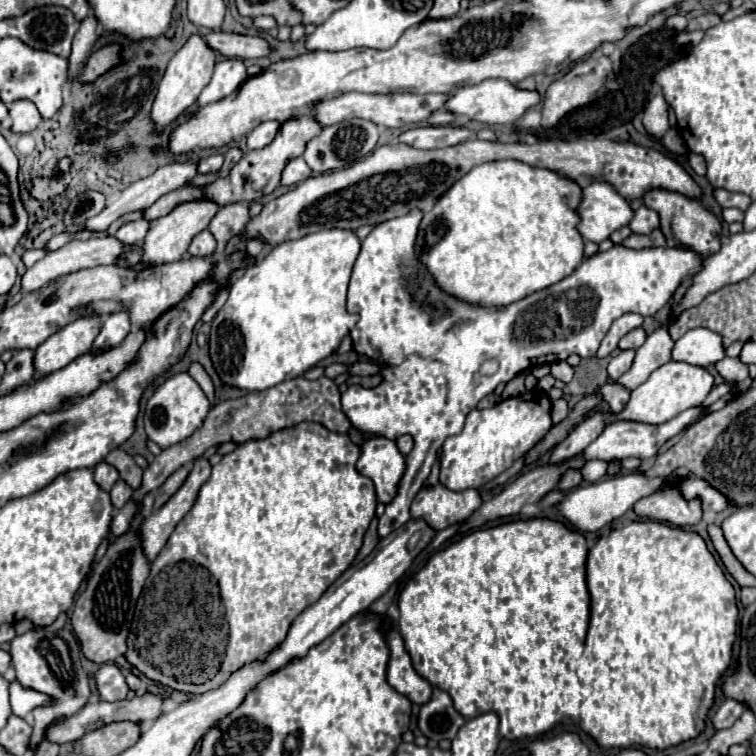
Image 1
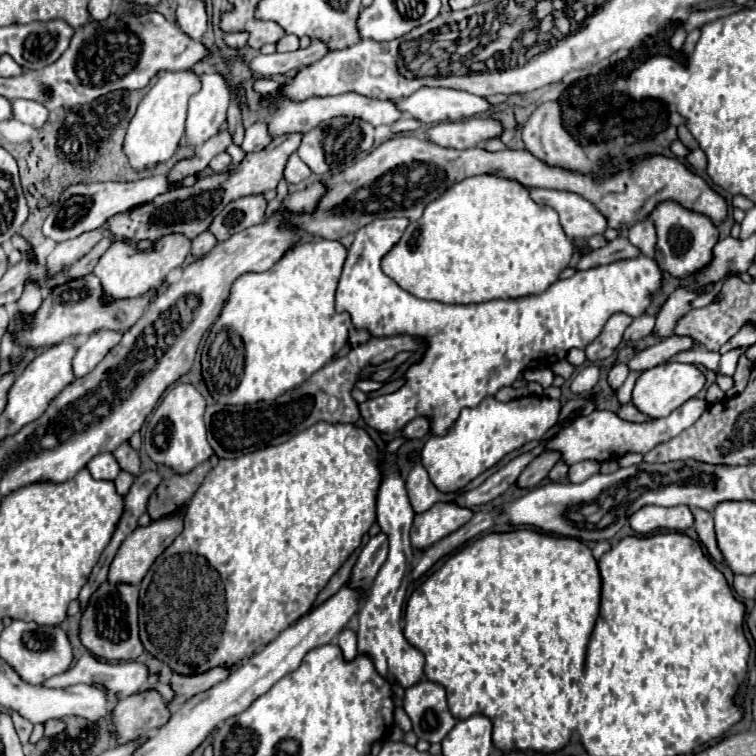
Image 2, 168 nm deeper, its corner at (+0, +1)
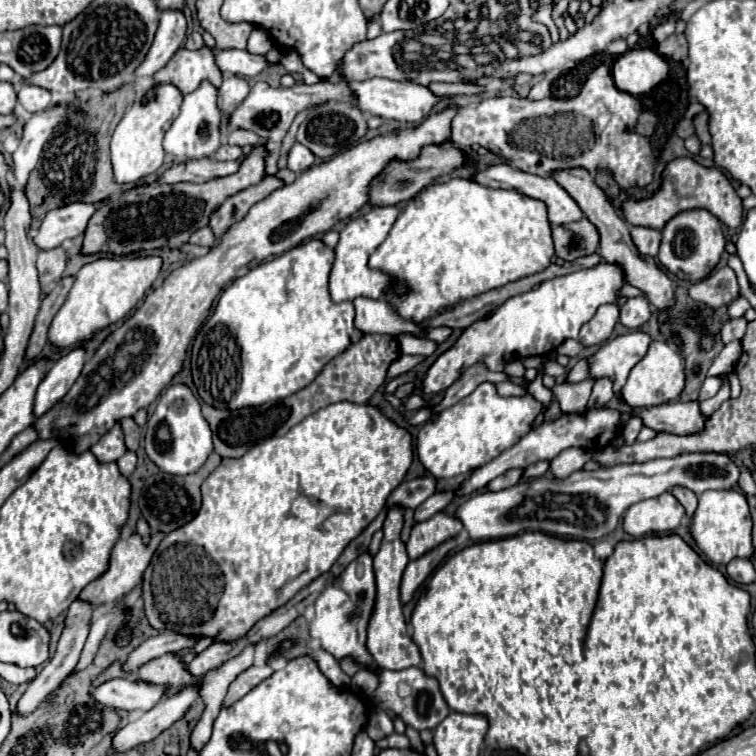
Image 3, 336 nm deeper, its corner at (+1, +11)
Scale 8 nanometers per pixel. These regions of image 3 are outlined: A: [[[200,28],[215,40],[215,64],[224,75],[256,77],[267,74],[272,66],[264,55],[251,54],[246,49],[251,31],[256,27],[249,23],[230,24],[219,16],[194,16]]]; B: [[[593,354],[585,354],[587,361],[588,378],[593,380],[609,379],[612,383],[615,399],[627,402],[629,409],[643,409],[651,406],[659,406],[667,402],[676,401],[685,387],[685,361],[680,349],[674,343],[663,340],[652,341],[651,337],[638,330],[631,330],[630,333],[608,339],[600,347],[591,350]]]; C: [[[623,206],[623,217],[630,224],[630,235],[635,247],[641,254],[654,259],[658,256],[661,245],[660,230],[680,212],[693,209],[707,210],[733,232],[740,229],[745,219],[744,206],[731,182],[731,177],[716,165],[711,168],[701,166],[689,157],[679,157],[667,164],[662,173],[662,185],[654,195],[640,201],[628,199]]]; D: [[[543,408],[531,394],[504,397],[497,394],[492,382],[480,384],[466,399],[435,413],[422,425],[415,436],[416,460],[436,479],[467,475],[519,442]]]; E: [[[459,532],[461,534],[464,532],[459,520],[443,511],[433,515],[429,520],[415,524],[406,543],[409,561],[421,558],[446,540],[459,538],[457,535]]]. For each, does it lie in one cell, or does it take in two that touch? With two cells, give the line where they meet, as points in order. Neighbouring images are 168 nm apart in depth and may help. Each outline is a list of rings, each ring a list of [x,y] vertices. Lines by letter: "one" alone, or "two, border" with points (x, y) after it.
A: two, border (245, 49), (230, 48), (216, 51)
B: two, border (651, 340), (647, 345), (646, 351), (628, 372), (621, 388), (622, 399)
C: two, border (630, 225), (651, 227), (659, 231)
D: one
E: one

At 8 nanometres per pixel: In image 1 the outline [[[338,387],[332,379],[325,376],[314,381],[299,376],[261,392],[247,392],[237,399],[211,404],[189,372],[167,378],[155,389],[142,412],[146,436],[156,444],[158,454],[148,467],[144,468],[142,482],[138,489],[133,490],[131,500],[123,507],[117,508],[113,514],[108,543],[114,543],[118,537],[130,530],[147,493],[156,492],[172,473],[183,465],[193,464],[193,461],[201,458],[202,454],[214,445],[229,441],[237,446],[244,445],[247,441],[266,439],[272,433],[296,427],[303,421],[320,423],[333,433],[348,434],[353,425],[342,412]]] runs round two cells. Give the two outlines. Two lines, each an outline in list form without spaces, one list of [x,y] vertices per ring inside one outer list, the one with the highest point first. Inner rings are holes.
[[[189,372],[170,376],[155,390],[142,413],[146,436],[156,444],[158,451],[161,451],[182,443],[200,429],[213,404]]]
[[[299,376],[261,392],[247,392],[246,395],[237,399],[218,401],[213,404],[200,429],[182,443],[158,451],[154,460],[144,468],[142,482],[138,489],[133,490],[131,500],[126,502],[123,507],[117,508],[113,514],[108,543],[114,543],[118,537],[130,530],[147,493],[156,492],[172,473],[183,465],[193,464],[193,461],[201,458],[202,454],[214,445],[229,441],[237,446],[244,445],[247,441],[266,439],[277,431],[296,427],[303,421],[320,423],[333,433],[348,434],[353,425],[346,414],[342,412],[341,393],[338,387],[339,385],[334,383],[332,379],[325,376],[314,381]]]

